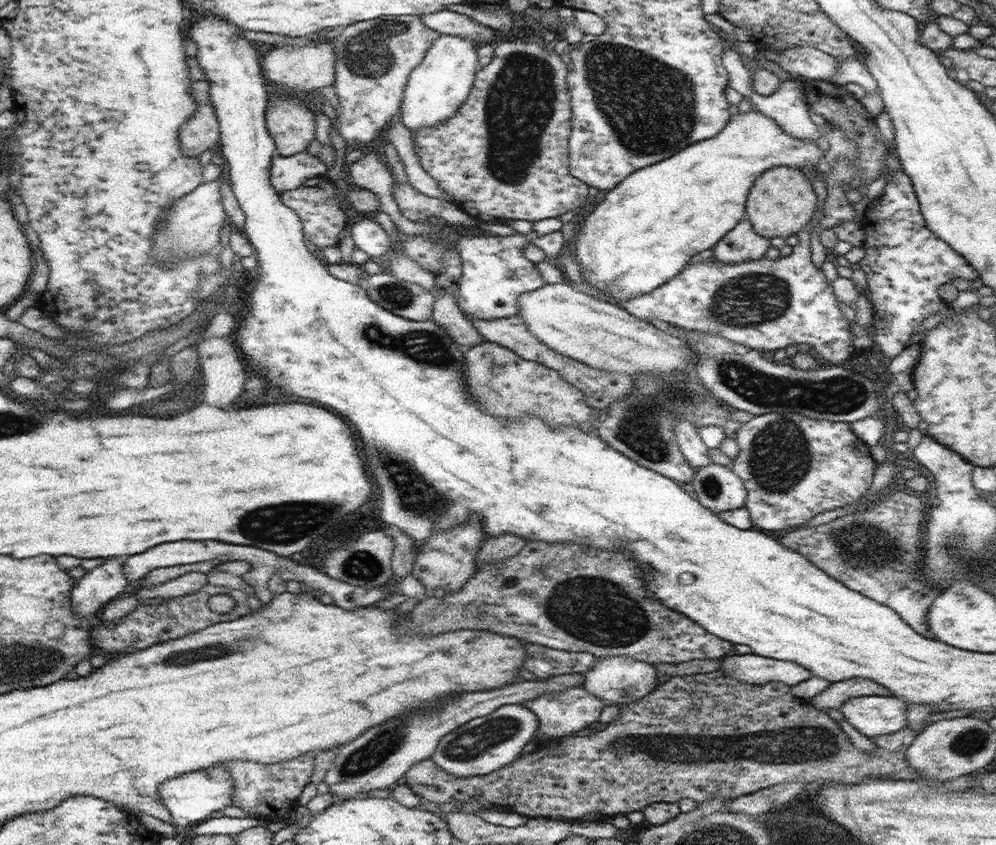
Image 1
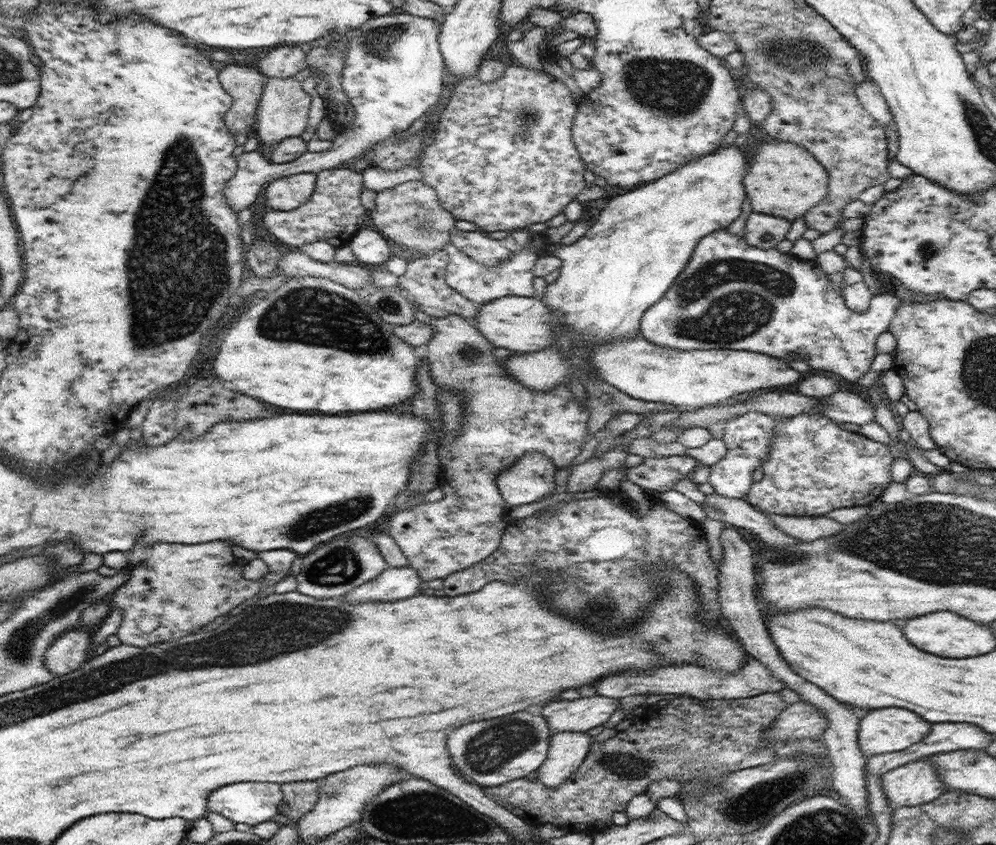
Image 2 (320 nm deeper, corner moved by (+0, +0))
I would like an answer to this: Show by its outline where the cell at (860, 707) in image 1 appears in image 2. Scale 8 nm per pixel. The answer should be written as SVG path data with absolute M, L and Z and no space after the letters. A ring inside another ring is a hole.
M872 708L860 720L859 747L867 759L878 754L906 750L912 744L926 738L931 731L931 722L922 720L918 714L914 714L914 712L906 710L906 708Z

